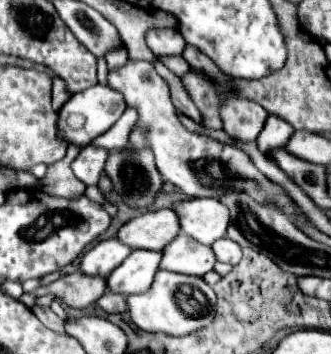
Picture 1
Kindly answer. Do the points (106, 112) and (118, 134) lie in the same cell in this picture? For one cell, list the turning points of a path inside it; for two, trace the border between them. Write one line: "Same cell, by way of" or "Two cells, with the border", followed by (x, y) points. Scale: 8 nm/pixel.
Two cells, with the border (92, 143), (93, 140), (97, 140), (99, 136), (102, 136), (102, 133), (108, 131), (124, 114), (127, 108)

